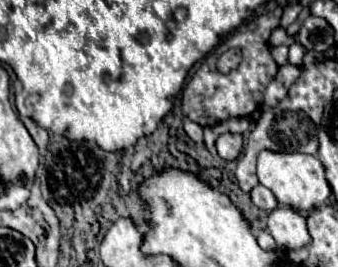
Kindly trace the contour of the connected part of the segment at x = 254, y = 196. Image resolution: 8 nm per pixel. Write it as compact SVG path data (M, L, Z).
M257 184L253 190L251 190L251 200L253 200L253 204L257 206L257 208L261 208L261 210L273 210L273 208L277 208L277 200L275 200L275 196L265 188L265 186L261 186L261 184Z

